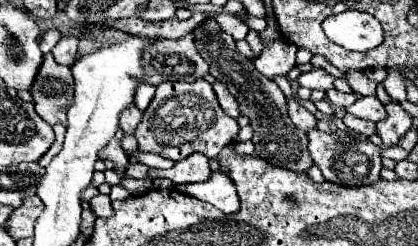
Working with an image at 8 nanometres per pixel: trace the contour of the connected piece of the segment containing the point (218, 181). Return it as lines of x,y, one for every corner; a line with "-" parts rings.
222,169
214,171
210,175
210,179
204,183
186,185
184,191
186,191
186,195
212,203
214,207
218,207
224,213
236,213
240,207
238,197
236,197
236,187
234,187
232,179
228,177
228,173

